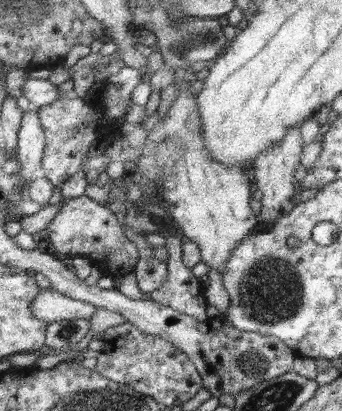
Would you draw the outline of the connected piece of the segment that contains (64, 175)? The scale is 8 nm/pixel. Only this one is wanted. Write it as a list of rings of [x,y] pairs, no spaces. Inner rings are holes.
[[[66,94],[37,110],[47,142],[41,167],[44,169],[45,177],[53,183],[53,186],[61,187],[67,179],[80,170],[83,157],[98,138],[98,131],[94,129],[97,113],[84,98],[72,98]]]

